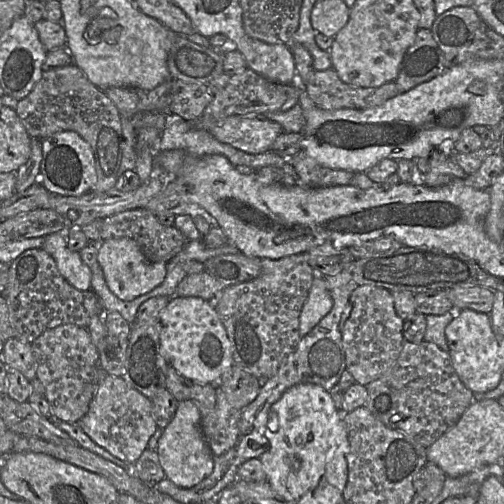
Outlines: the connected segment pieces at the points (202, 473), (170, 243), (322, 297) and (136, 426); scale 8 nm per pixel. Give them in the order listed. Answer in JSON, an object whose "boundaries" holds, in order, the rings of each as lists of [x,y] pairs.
{"boundaries":[[[[179,401],[172,421],[163,429],[156,452],[167,479],[181,488],[192,488],[213,472],[215,460],[201,431],[201,413],[191,401]]],[[[145,207],[127,210],[102,219],[102,240],[121,237],[135,240],[150,261],[164,263],[171,261],[188,243],[186,237],[176,226],[163,225],[157,216]]],[[[315,275],[299,318],[299,333],[308,334],[333,307],[333,299],[323,275]]],[[[109,375],[105,376],[99,383],[88,412],[77,424],[99,446],[114,457],[129,464],[135,464],[141,454],[147,449],[150,438],[158,429],[152,416],[151,400],[132,388],[122,377]]]]}

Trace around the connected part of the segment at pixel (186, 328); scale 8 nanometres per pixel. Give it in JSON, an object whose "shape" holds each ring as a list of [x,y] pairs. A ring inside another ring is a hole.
{"shape":[[[170,297],[159,315],[160,345],[167,364],[193,383],[219,383],[222,375],[234,363],[232,344],[217,309],[206,300],[188,297]]]}

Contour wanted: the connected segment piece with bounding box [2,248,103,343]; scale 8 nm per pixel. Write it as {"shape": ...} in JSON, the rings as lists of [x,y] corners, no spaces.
{"shape":[[[43,248],[24,251],[11,264],[4,298],[16,337],[32,343],[48,329],[74,324],[87,328],[93,316],[100,316],[102,302],[93,290],[81,291],[73,287],[61,274],[54,258]]]}

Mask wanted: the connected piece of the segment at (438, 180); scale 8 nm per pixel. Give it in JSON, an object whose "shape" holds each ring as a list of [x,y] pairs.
{"shape":[[[438,149],[432,150],[429,157],[429,169],[426,174],[421,173],[423,184],[436,188],[448,184],[453,179],[464,179],[466,173],[455,161],[455,150],[446,156]]]}

